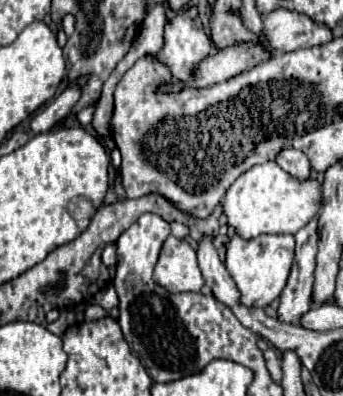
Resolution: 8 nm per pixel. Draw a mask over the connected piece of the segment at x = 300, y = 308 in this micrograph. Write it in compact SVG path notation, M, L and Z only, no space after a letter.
M313 217L303 229L295 233L297 249L295 261L291 267L289 281L279 297L277 319L285 323L297 323L311 309L311 287L313 287L313 271L315 271L315 255L317 255L317 217Z

